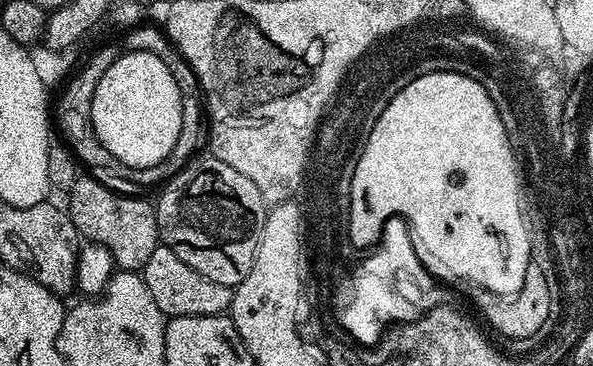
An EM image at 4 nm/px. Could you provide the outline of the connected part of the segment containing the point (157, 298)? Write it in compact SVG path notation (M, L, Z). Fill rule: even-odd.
M159 243L156 251L148 263L140 271L144 283L148 283L148 291L152 295L156 307L160 307L163 317L221 317L227 312L234 298L234 289L224 283L215 283L208 279L208 275L200 275L176 251L172 251L167 245Z

